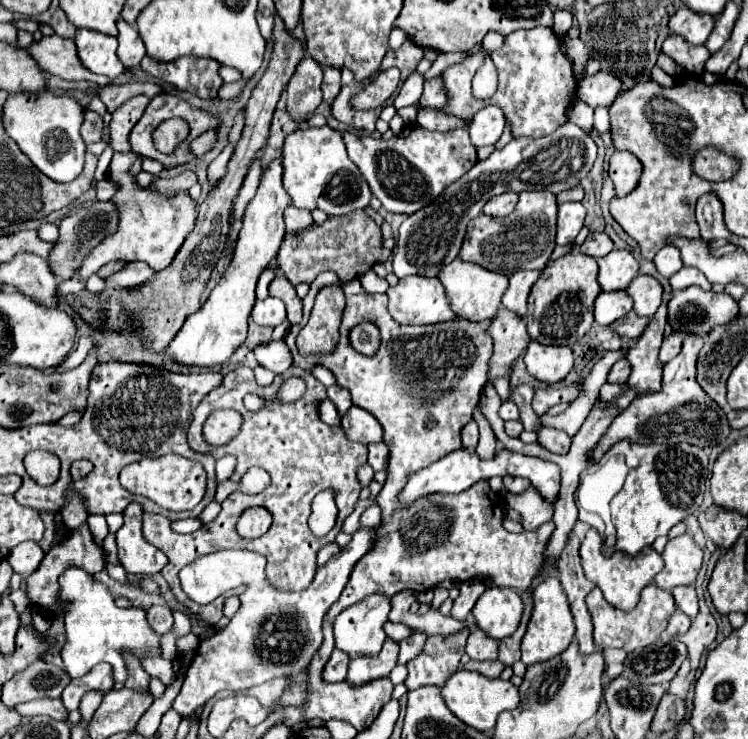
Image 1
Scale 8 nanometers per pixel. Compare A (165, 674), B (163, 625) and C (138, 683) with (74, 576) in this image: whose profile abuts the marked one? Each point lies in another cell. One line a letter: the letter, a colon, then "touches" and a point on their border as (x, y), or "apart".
A: touches (150, 656)
B: touches (151, 625)
C: touches (126, 663)

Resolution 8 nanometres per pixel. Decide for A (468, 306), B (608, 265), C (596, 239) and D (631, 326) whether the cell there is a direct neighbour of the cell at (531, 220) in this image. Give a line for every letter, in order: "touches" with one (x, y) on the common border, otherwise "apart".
A: touches (483, 266)
B: apart
C: apart
D: apart

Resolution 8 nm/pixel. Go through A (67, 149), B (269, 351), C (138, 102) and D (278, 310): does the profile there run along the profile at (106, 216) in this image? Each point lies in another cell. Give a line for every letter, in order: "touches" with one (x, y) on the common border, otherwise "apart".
A: apart
B: apart
C: apart
D: apart

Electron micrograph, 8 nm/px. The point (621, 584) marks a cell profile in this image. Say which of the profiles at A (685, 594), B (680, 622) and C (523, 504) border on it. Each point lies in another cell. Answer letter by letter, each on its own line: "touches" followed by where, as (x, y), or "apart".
A: apart
B: apart
C: apart

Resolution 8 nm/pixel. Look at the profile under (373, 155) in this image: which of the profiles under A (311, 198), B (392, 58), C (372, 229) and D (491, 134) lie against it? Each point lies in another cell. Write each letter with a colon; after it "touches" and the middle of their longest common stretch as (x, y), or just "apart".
A: touches (355, 164)
B: apart
C: apart
D: touches (471, 140)

